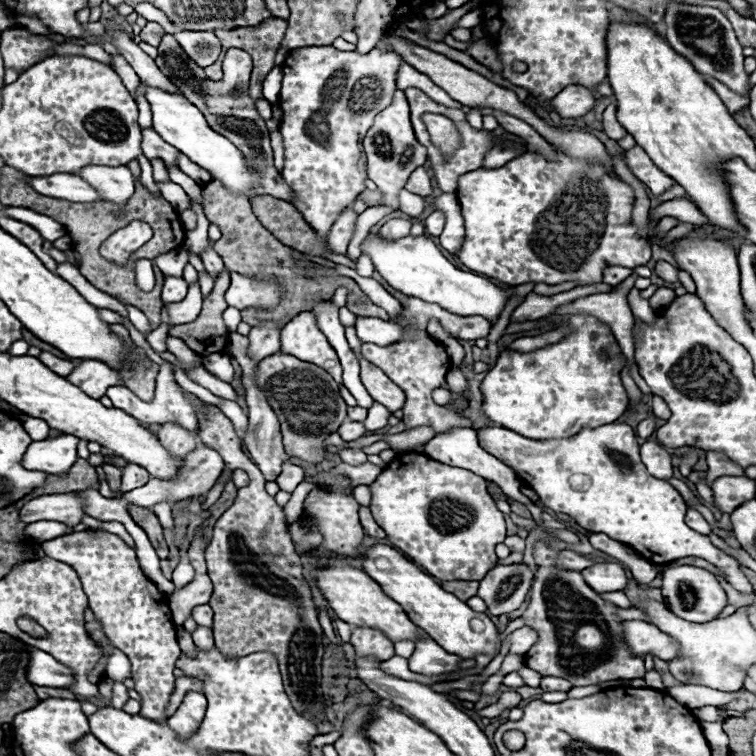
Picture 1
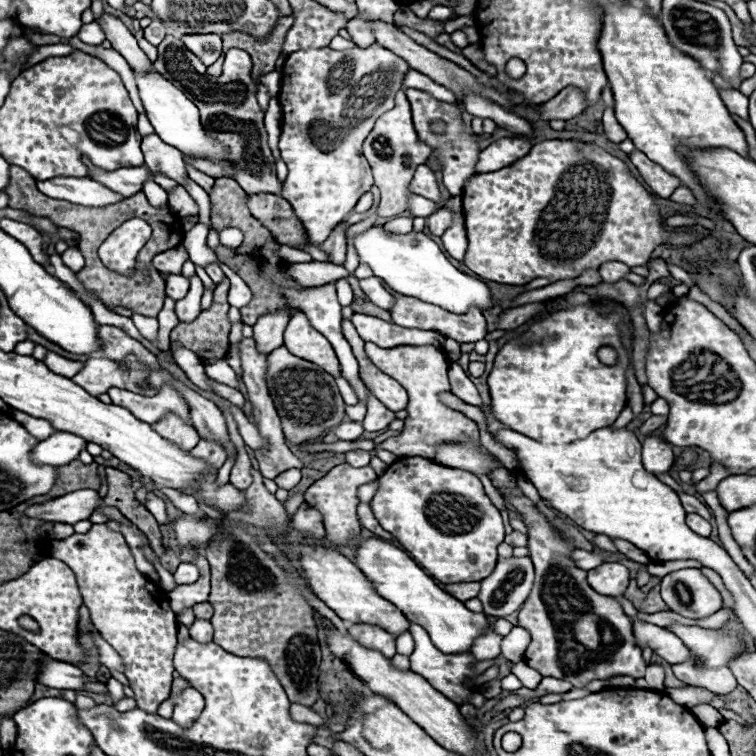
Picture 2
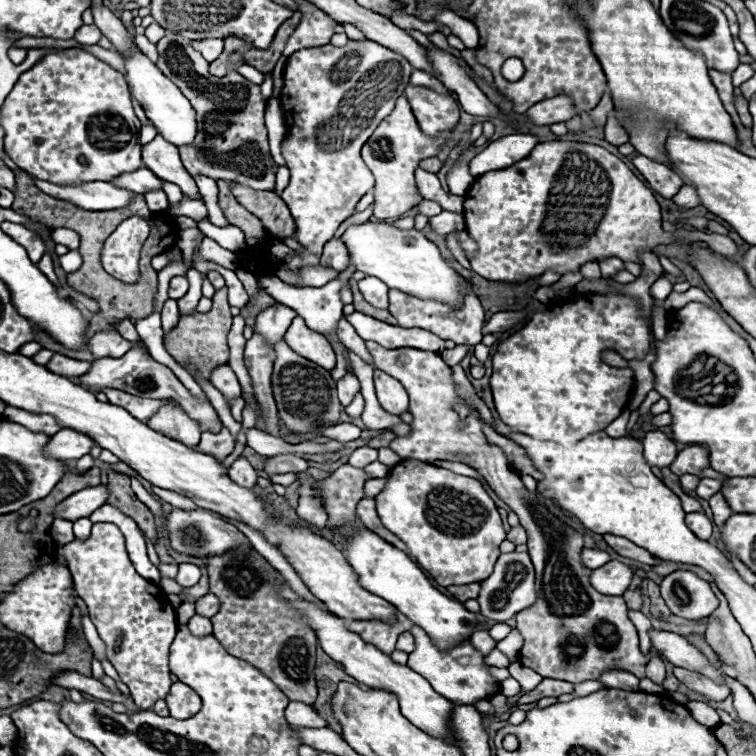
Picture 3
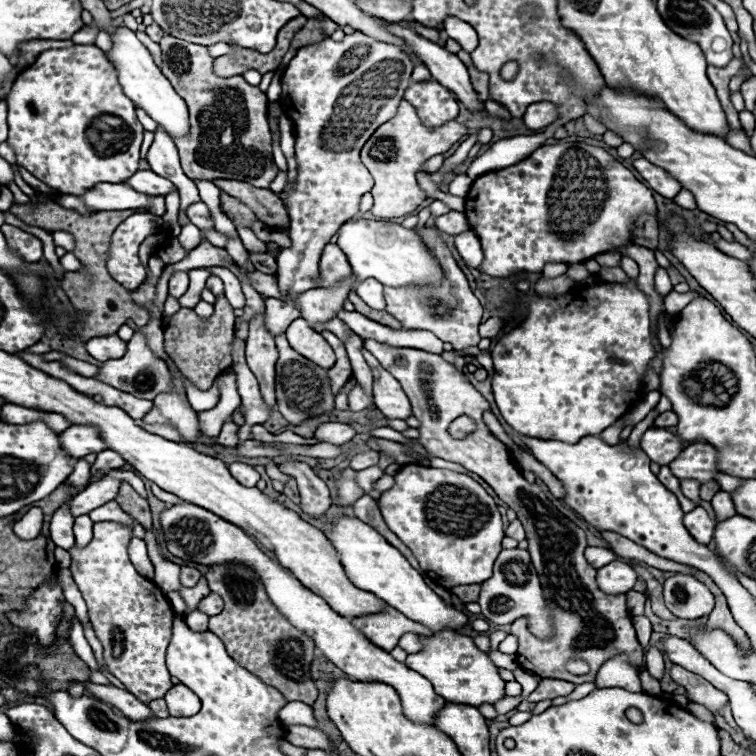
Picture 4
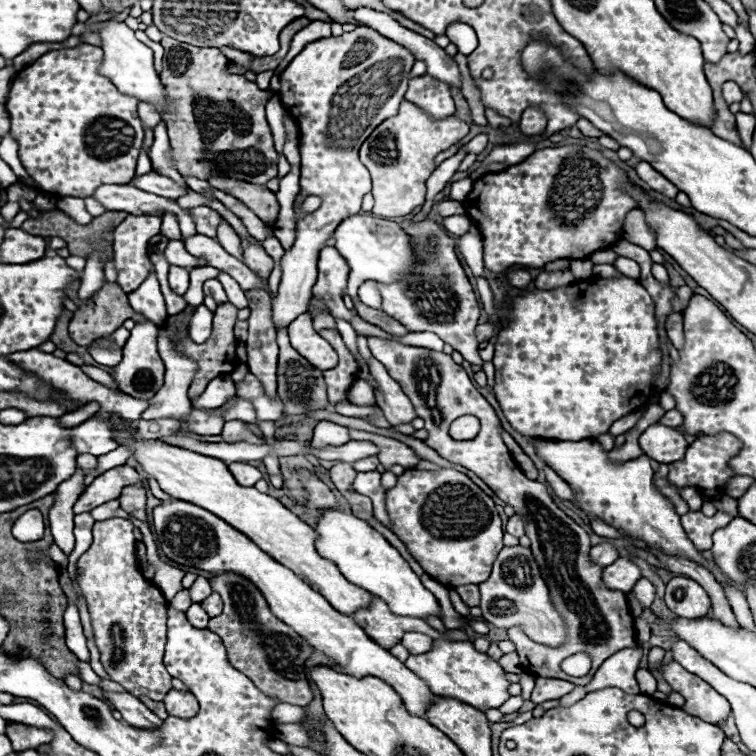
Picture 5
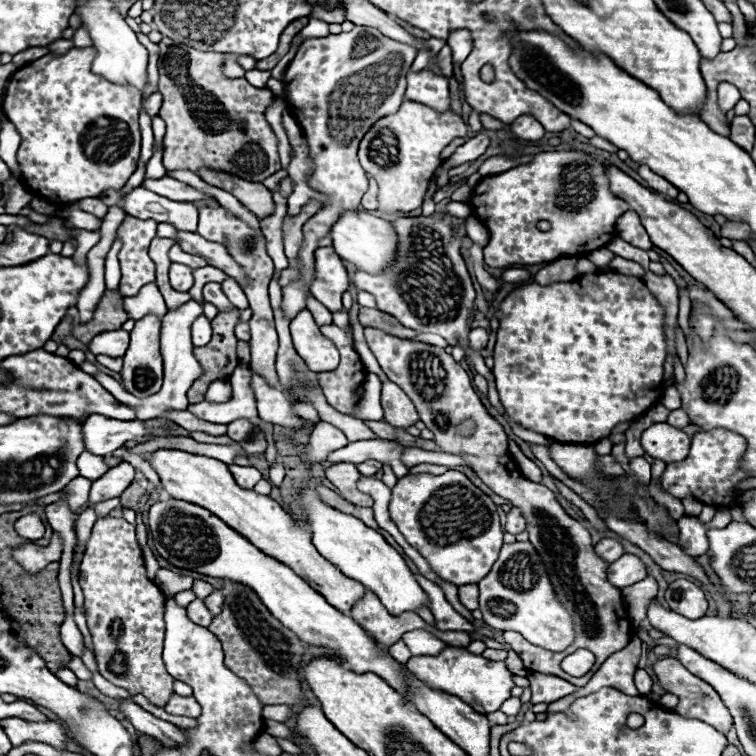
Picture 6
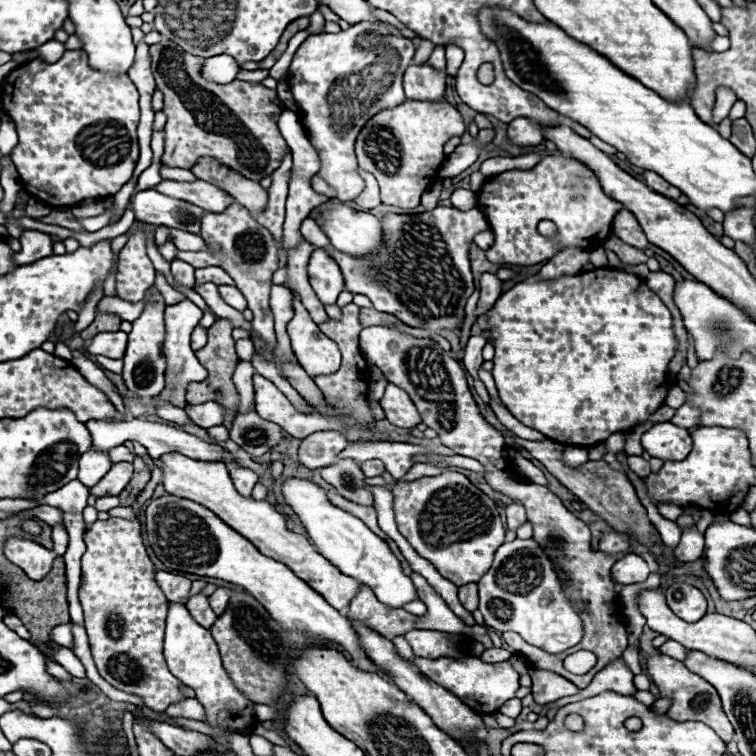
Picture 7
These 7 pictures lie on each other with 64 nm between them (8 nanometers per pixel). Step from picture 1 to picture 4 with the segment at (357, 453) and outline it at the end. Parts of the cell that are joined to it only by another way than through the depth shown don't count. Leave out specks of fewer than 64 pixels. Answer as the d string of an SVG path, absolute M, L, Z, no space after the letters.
M368 450L368 452L352 458L352 460L350 460L350 468L352 468L352 470L366 470L366 468L370 468L370 466L376 466L376 464L378 464L378 458L380 458L380 456L378 456L376 450Z

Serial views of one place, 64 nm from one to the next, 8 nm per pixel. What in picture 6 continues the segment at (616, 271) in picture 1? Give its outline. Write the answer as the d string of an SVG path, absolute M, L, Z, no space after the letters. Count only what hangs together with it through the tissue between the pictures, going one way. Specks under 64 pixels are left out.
M600 248L600 250L592 250L586 258L588 258L590 262L594 262L598 268L606 268L608 262L614 258L614 254L612 254L608 248Z

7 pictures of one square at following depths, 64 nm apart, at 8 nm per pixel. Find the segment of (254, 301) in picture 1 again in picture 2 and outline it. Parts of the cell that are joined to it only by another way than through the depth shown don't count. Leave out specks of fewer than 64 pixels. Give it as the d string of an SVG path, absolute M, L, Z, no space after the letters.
M220 262L218 266L224 270L226 278L230 280L230 292L228 292L228 302L230 302L230 306L236 306L236 308L246 306L246 304L252 300L252 292L250 292L250 288L248 288L248 284L246 284L234 270L230 270L228 266L224 266L222 262Z

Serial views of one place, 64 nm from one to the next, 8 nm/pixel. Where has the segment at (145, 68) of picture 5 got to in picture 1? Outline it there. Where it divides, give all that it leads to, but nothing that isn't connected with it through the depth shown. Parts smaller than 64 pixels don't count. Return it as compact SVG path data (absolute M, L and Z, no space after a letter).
M142 82L142 86L144 86L144 96L150 104L154 130L168 144L172 144L182 154L186 154L192 162L206 168L212 174L212 178L222 180L226 188L252 198L254 194L250 194L250 188L258 180L258 174L250 166L244 164L244 158L242 158L240 150L236 150L236 146L232 146L232 142L228 142L226 138L220 138L220 134L216 134L212 128L208 128L200 110L196 106L192 106L186 98L182 98L178 94L172 94L172 92L166 92L162 88L152 88L146 82Z

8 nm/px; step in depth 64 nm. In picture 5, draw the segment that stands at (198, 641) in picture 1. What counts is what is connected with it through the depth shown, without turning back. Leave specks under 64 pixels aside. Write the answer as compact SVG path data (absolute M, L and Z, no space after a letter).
M194 602L194 604L186 610L186 616L188 616L188 620L190 620L196 628L206 628L206 626L208 626L208 620L210 620L210 616L208 616L206 610L200 606L200 602Z

